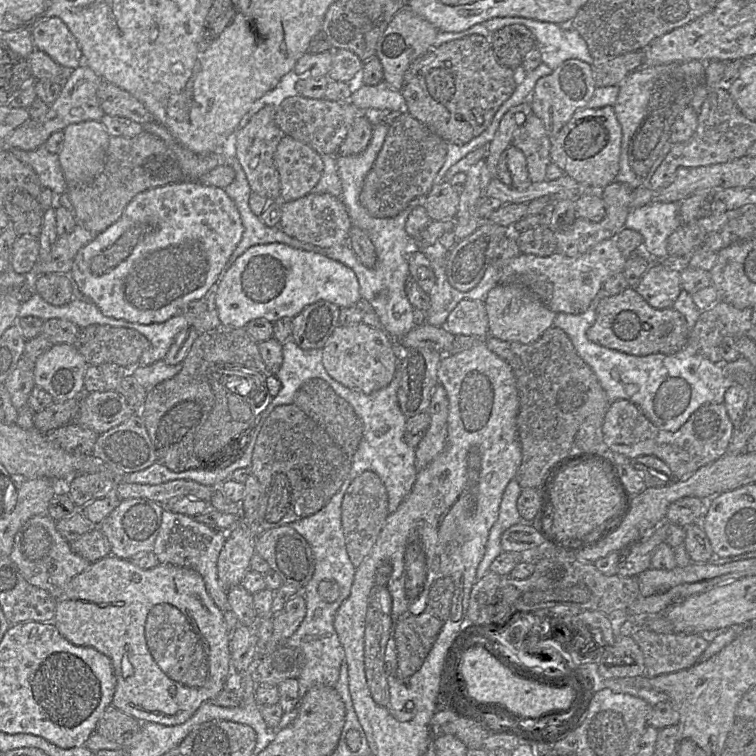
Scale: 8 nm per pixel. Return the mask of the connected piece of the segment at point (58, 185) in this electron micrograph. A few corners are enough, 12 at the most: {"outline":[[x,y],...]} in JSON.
{"outline":[[44,145],[8,151],[55,196],[67,191],[58,154]]}

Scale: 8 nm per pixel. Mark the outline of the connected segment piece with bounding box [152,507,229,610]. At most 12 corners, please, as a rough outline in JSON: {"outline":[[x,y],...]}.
{"outline":[[164,507],[152,551],[198,572],[221,610],[218,556],[227,532]]}

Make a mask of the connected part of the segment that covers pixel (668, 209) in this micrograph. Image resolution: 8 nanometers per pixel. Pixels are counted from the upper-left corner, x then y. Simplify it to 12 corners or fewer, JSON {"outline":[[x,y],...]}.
{"outline":[[680,202],[630,209],[625,228],[642,250],[666,259],[667,240],[681,225]]}

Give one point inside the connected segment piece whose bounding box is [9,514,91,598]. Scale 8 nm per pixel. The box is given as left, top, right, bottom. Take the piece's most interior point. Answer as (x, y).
(43, 556)

